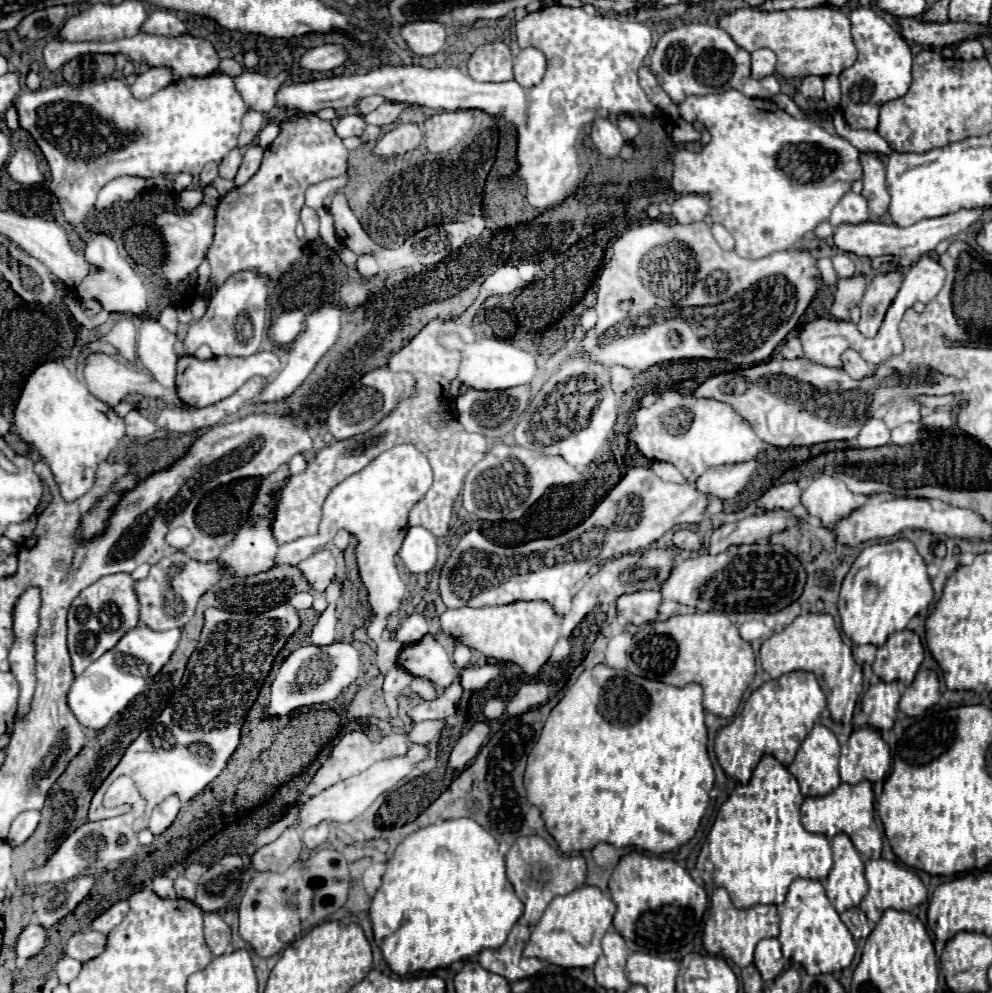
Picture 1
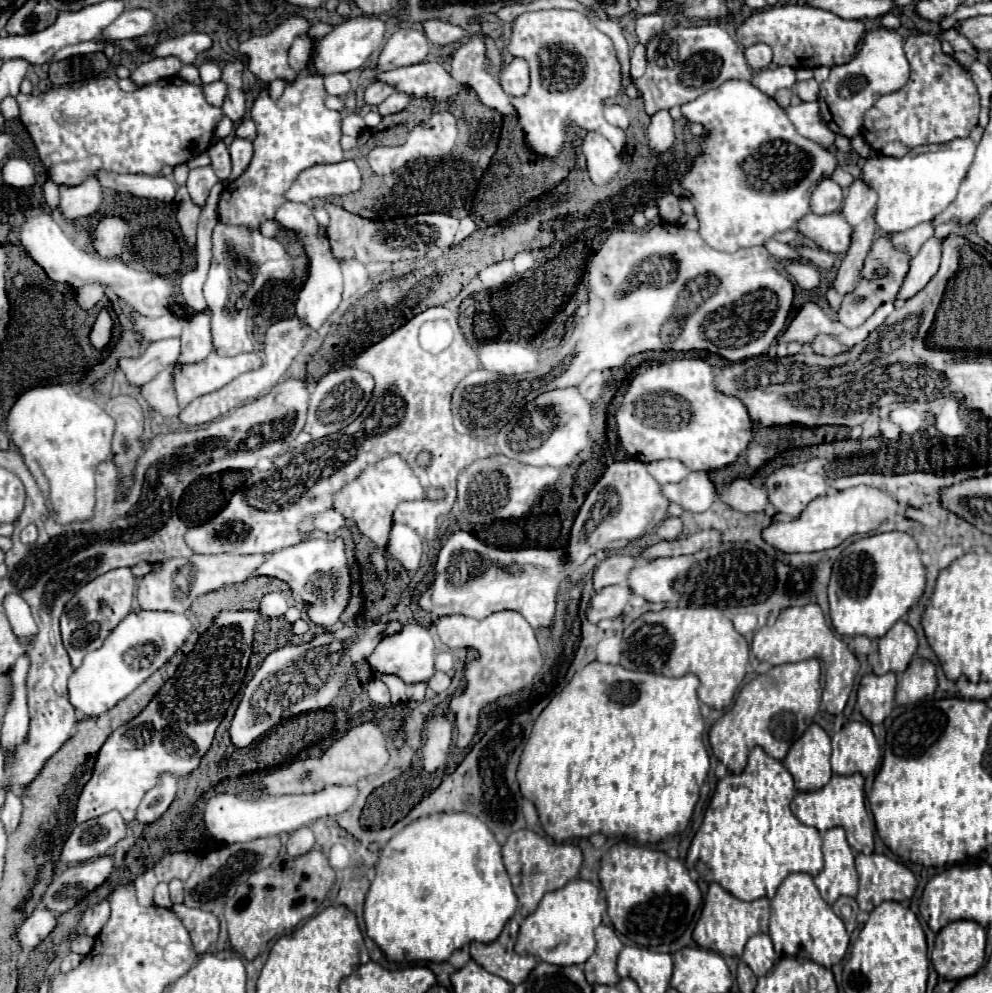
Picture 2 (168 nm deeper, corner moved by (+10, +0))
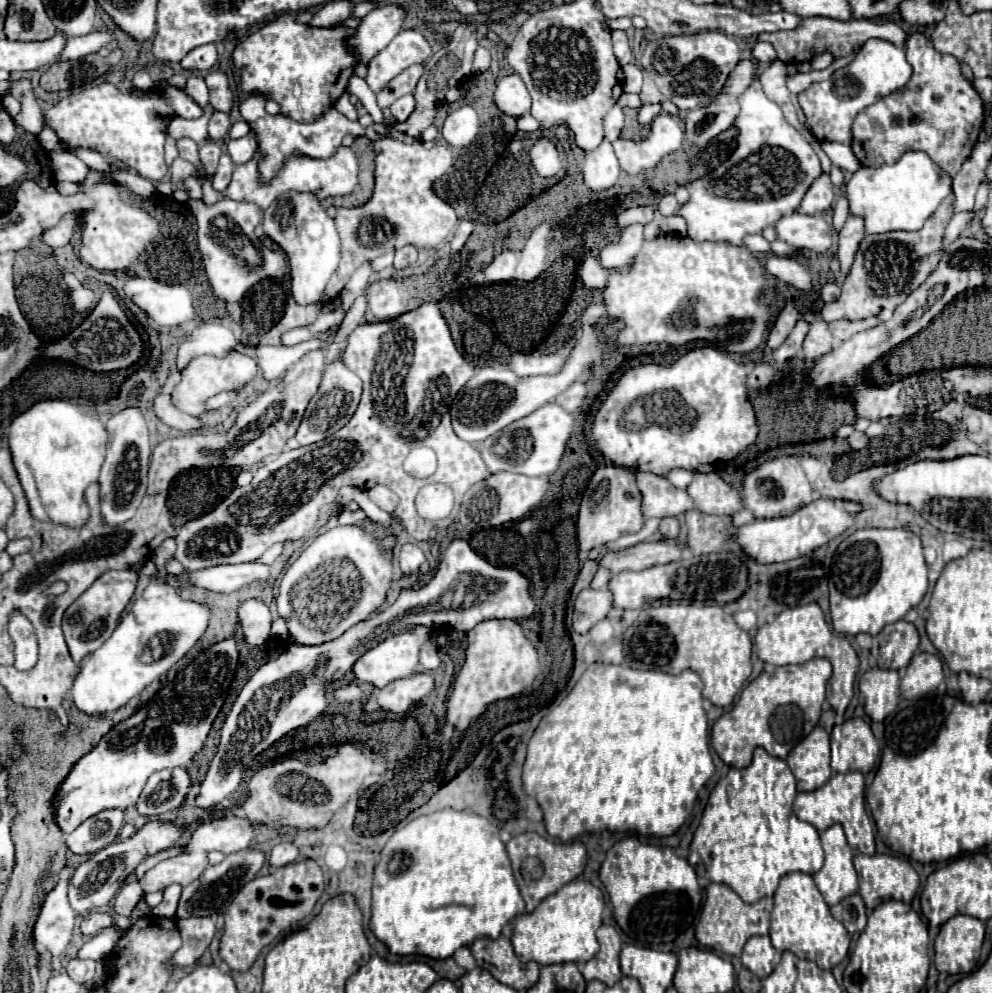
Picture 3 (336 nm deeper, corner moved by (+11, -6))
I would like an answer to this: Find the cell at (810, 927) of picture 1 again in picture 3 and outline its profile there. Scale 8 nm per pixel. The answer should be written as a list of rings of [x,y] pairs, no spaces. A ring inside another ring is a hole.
[[[790,872],[780,878],[778,890],[774,892],[770,938],[776,950],[790,950],[800,958],[816,962],[824,970],[832,970],[834,966],[838,966],[846,958],[850,948],[850,936],[846,928],[838,920],[834,920],[812,876],[804,872]]]

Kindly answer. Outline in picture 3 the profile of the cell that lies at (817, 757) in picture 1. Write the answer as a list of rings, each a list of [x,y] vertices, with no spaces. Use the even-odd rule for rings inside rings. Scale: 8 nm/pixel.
[[[816,726],[786,758],[792,774],[796,776],[798,790],[810,792],[826,784],[830,770],[830,736],[822,726]]]

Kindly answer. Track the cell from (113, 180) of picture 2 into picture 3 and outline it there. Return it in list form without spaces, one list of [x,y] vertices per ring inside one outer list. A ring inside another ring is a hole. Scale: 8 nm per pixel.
[[[56,148],[56,150],[48,152],[48,162],[50,162],[50,168],[52,168],[56,180],[82,182],[90,170],[80,158],[76,158],[66,148]]]

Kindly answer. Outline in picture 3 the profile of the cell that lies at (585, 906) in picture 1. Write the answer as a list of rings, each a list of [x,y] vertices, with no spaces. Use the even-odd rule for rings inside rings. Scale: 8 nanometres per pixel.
[[[574,880],[556,894],[544,898],[534,912],[516,918],[512,946],[522,962],[538,962],[540,966],[562,962],[588,962],[598,952],[596,930],[602,926],[604,894],[588,880]]]

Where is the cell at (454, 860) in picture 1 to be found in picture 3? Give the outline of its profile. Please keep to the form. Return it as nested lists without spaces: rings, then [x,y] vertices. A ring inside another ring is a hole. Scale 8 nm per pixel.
[[[444,808],[410,820],[406,826],[396,828],[396,834],[386,842],[380,854],[372,886],[370,928],[392,954],[448,958],[476,938],[498,938],[504,924],[524,913],[525,902],[512,876],[512,864],[506,846],[500,840],[500,830],[474,812]]]

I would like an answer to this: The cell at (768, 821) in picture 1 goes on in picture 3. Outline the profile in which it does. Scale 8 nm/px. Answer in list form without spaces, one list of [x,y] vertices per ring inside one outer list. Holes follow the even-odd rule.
[[[756,748],[750,766],[736,770],[732,768],[712,790],[708,804],[704,808],[698,830],[690,844],[688,862],[696,866],[696,872],[712,882],[728,884],[744,902],[756,902],[764,896],[772,896],[778,880],[788,872],[816,874],[824,864],[824,850],[820,846],[820,836],[814,826],[800,822],[792,812],[792,802],[796,798],[796,778],[782,758],[766,754],[766,750]]]

